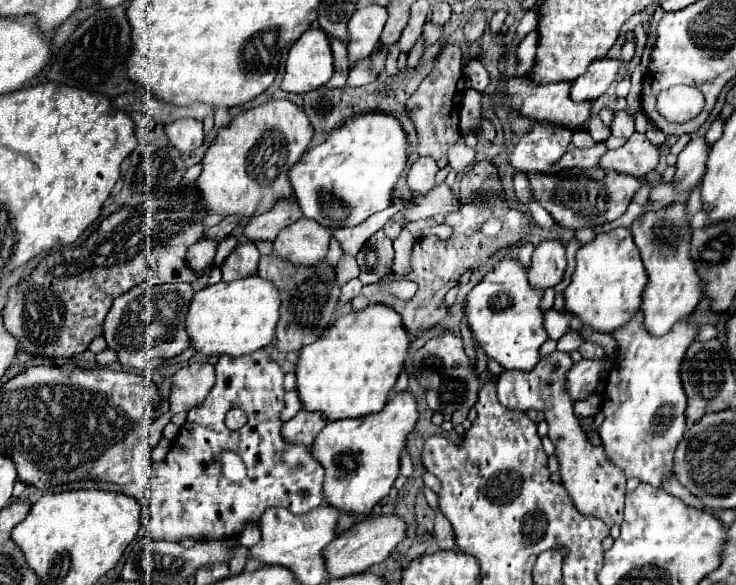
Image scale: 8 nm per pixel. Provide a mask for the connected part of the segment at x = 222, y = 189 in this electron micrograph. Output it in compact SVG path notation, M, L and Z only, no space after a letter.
M270 100L262 106L256 106L236 116L236 120L228 128L222 128L218 132L216 142L206 150L202 158L202 174L196 180L196 188L206 202L208 214L220 216L240 214L244 218L250 218L272 210L272 206L280 198L288 198L292 192L288 184L288 170L298 162L298 158L308 148L312 134L314 130L308 124L308 118L304 116L302 108L298 108L290 100Z

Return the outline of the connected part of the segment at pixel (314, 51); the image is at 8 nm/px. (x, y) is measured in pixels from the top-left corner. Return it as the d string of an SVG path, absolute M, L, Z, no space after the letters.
M306 30L290 48L286 74L280 84L284 92L304 94L332 78L330 40L324 30Z

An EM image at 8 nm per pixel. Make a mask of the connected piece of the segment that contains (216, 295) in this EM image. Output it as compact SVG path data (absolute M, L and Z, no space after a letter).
M248 276L232 282L218 282L206 286L192 296L192 304L186 316L186 332L194 350L206 356L218 354L250 354L274 340L274 330L278 322L280 298L268 280L260 276Z

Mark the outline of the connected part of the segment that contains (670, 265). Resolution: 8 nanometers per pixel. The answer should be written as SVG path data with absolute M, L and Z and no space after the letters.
M674 202L664 206L662 210L648 210L640 218L632 222L634 242L640 248L642 262L646 268L648 284L642 296L642 314L644 328L652 336L666 334L678 320L690 316L700 302L702 288L698 280L698 272L690 260L690 226L686 216L686 206Z

